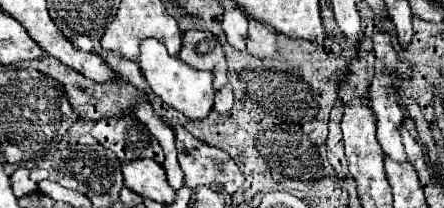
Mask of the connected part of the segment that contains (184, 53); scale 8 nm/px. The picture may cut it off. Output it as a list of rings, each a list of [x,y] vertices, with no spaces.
[[[188,30],[182,38],[180,60],[198,70],[210,70],[214,74],[214,88],[222,88],[228,82],[226,58],[222,54],[220,40],[206,30]]]

